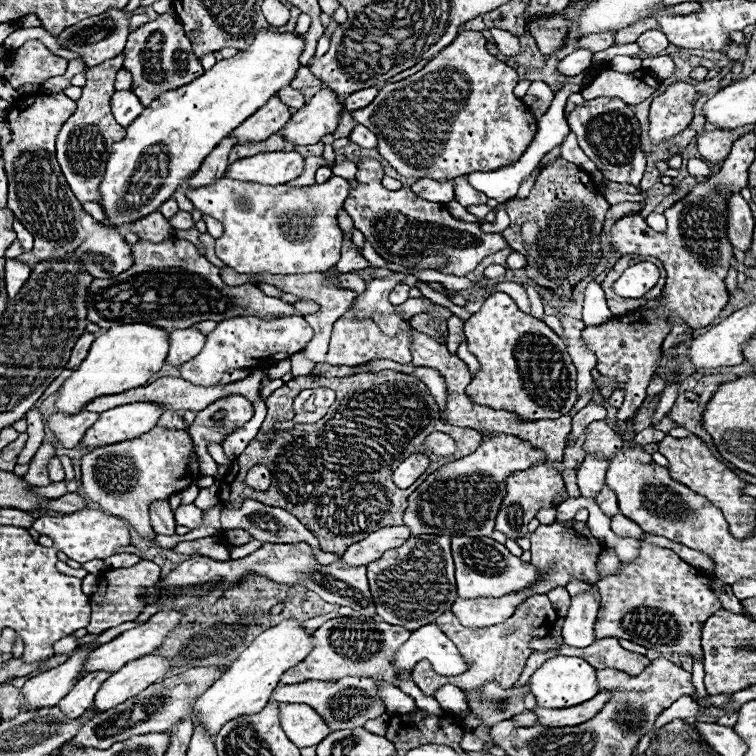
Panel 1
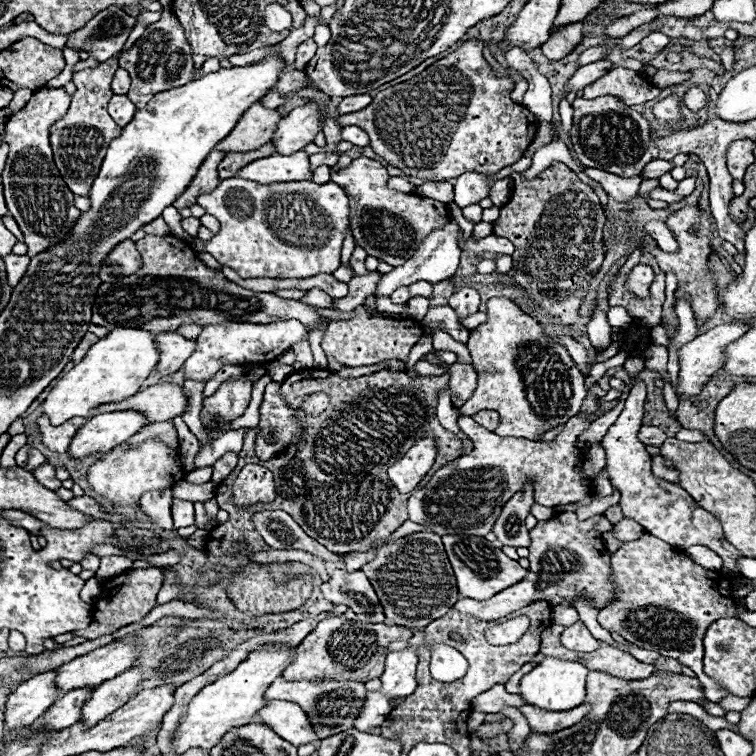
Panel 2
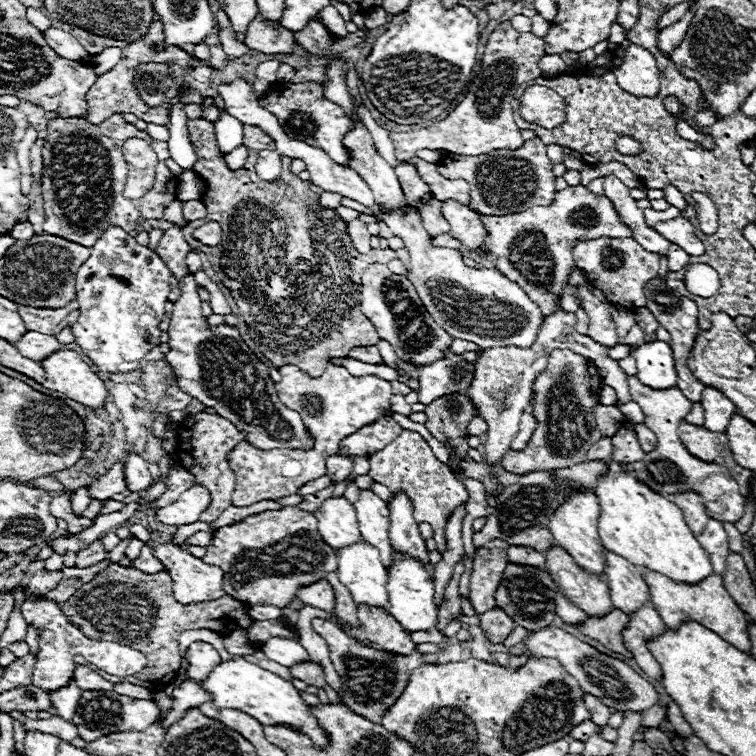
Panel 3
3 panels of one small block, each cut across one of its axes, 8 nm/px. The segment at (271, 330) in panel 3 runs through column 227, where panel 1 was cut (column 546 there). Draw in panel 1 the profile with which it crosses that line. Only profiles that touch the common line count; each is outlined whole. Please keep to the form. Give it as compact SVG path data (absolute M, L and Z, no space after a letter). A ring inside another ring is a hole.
M556 158L554 162L546 164L540 170L528 198L508 204L506 212L510 216L510 226L502 232L502 236L512 250L528 258L526 272L536 284L552 288L556 294L570 294L570 290L598 264L600 254L594 252L600 252L604 196L598 192L590 176L576 164L564 158ZM530 220L538 222L542 230L538 236L538 246L524 244L520 236L520 226Z

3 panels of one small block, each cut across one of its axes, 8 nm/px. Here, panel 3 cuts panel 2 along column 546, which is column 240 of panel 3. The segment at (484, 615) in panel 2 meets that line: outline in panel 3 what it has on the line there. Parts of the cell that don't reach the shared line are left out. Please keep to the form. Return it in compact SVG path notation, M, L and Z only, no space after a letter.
M298 506L266 510L218 528L202 560L222 568L224 590L242 604L272 604L278 608L286 608L296 598L298 588L314 584L338 568L334 550L324 544L318 532L314 514Z

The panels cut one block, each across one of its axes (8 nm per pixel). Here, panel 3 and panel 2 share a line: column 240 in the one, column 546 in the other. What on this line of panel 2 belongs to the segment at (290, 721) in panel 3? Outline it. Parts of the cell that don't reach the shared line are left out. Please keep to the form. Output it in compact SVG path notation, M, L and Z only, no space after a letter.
M546 658L532 672L522 676L520 696L526 700L526 704L532 704L540 710L548 710L548 712L572 710L584 702L586 676L588 676L588 668L584 668L580 662L564 662L556 658Z

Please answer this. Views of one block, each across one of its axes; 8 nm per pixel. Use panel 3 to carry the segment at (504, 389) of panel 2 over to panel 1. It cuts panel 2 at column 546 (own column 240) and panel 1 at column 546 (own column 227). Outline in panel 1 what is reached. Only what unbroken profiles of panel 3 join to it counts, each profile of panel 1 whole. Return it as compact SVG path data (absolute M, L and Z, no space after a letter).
M496 292L486 298L482 308L464 324L468 350L478 358L480 372L472 378L466 392L478 404L508 408L524 420L542 420L570 412L576 394L576 368L560 336L542 320L524 314L516 302Z

